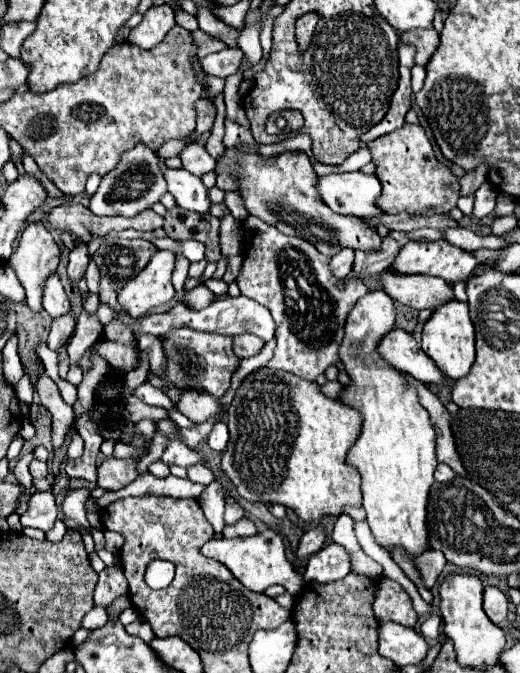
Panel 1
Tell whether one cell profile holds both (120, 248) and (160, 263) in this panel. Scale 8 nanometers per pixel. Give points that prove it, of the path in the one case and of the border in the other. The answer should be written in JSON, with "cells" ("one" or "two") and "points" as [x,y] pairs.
{"cells":"two","points":[[118,300],[119,292],[125,287],[125,284],[133,280],[151,261],[155,252],[159,251]]}

